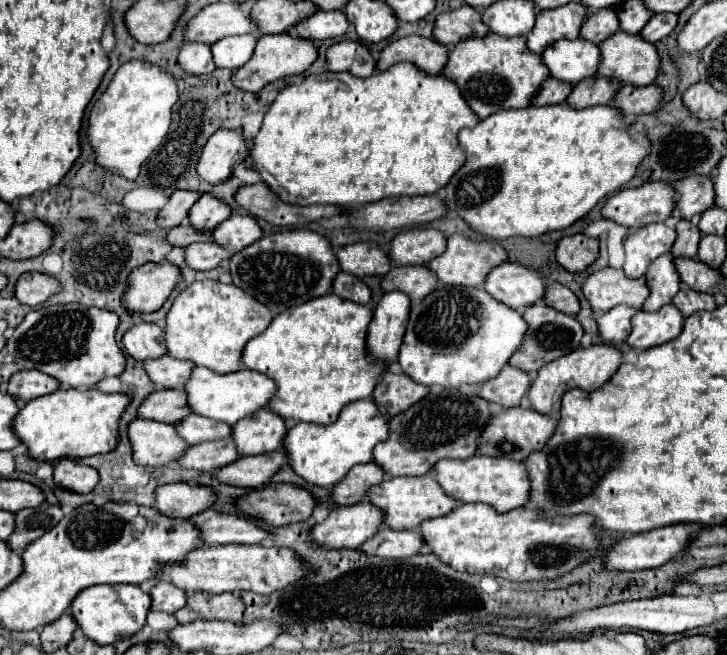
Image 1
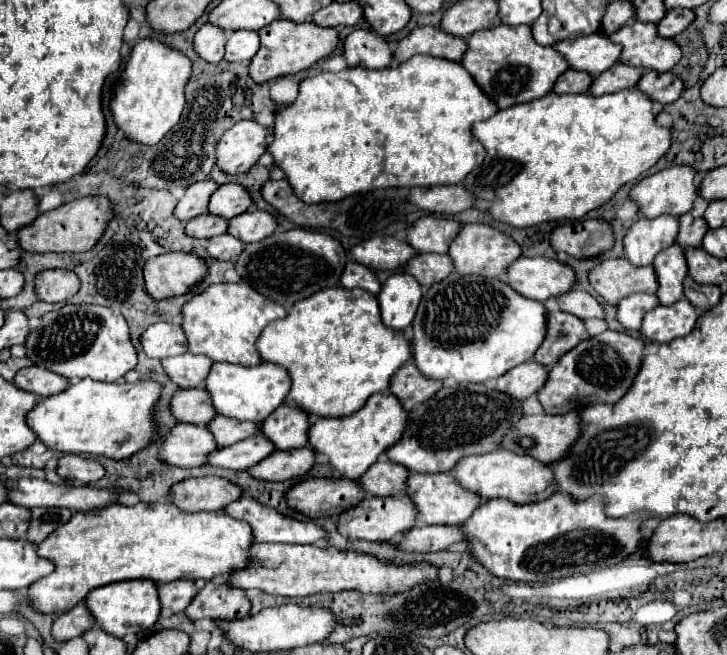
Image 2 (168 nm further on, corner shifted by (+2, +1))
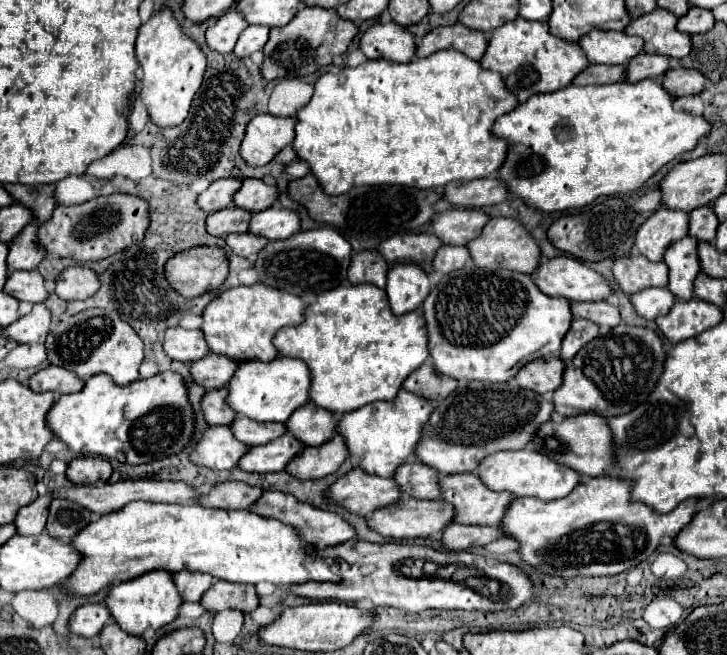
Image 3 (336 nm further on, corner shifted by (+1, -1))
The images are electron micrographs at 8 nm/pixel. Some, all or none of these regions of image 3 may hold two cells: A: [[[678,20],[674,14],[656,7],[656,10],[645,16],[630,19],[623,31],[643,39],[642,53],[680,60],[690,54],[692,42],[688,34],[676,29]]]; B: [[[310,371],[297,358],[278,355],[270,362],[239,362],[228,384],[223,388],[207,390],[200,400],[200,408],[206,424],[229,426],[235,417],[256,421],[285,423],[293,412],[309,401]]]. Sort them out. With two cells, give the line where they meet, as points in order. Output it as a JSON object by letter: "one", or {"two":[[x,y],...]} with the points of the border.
{"A":"one","B":{"two":[[225,386],[226,394],[224,399],[237,416]]}}

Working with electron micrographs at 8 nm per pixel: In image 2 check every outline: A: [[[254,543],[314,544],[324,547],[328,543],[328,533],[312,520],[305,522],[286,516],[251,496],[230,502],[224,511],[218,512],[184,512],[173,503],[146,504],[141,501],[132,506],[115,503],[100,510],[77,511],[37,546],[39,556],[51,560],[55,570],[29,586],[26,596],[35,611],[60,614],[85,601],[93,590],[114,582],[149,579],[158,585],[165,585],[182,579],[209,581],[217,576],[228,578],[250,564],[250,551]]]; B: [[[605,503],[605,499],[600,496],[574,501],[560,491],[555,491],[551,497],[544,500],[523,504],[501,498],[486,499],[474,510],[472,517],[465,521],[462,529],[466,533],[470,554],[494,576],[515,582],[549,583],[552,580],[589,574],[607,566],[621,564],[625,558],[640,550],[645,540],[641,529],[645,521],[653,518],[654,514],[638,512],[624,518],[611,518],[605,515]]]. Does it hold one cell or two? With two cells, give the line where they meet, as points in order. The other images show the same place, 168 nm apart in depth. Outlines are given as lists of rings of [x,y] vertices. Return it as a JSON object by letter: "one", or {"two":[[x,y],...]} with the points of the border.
{"A":{"two":[[224,510],[230,516],[244,520],[250,526],[254,542]]},"B":"one"}

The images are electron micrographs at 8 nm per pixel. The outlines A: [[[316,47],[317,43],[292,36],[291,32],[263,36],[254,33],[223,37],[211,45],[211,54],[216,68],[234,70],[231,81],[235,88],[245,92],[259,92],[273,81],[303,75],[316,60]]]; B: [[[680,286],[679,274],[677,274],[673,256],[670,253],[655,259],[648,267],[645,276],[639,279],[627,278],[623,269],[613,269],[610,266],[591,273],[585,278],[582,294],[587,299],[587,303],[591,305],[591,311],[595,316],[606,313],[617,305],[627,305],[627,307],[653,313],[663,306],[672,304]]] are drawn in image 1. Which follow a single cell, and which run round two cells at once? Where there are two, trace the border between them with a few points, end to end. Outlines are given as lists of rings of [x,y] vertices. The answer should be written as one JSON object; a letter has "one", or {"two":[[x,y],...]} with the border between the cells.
{"A":{"two":[[258,36],[250,57],[234,70]]},"B":{"two":[[644,277],[649,292],[642,303],[642,309]]}}

